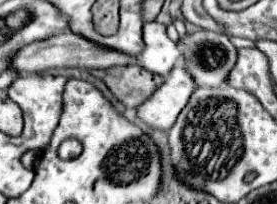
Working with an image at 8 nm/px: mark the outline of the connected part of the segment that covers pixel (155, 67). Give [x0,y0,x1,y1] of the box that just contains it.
[135,21,179,77]

